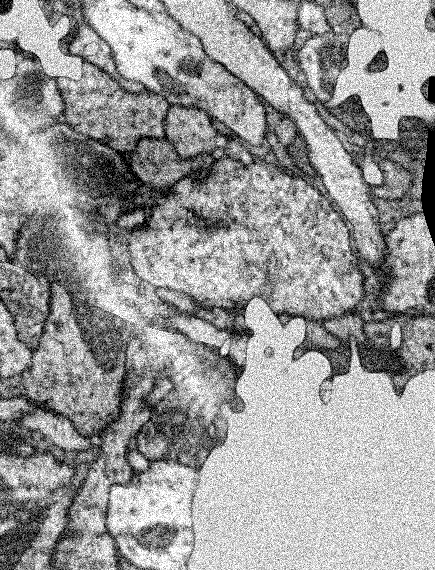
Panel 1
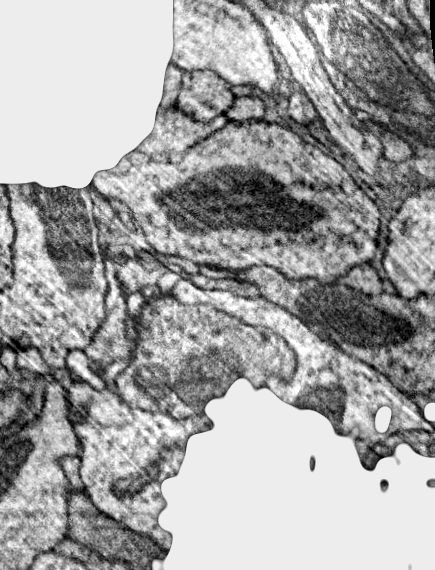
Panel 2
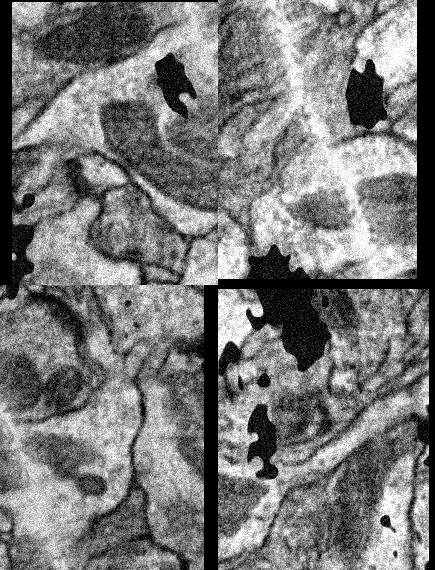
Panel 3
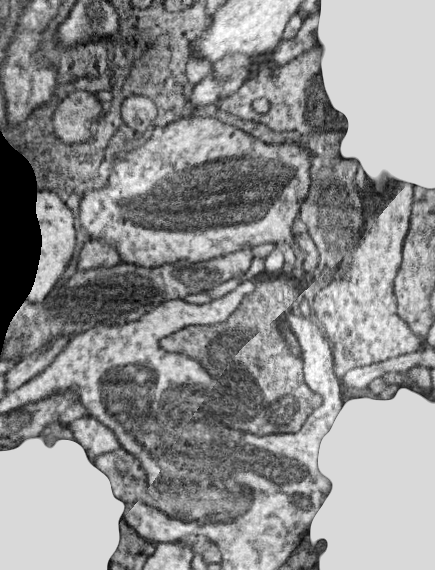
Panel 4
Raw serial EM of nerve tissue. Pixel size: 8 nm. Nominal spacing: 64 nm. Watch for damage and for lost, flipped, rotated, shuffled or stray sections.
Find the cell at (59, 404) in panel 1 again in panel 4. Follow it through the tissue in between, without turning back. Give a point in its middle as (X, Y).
(359, 313)

